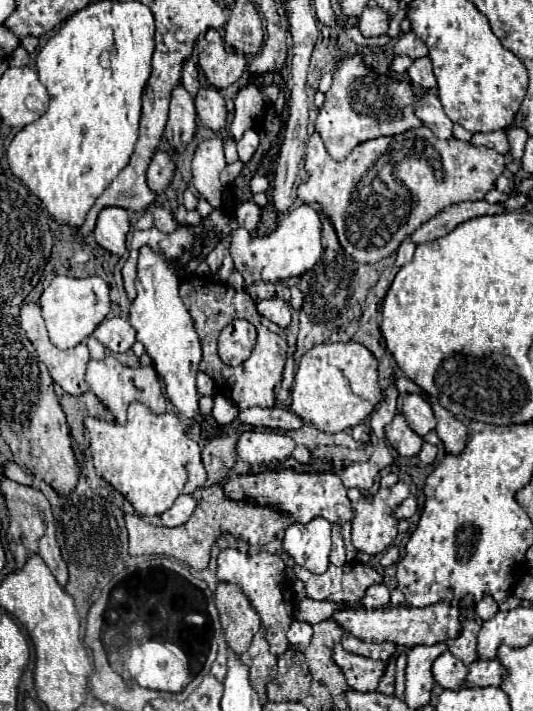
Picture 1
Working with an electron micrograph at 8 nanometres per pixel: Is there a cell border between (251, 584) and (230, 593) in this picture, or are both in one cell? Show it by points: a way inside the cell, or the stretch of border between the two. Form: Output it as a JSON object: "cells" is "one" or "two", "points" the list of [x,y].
{"cells":"two","points":[[218,582],[233,582],[243,590],[243,593],[251,600],[255,611],[259,614],[262,628]]}

